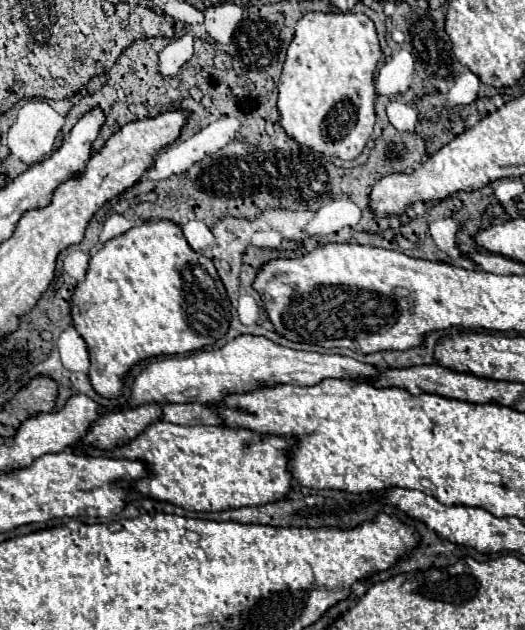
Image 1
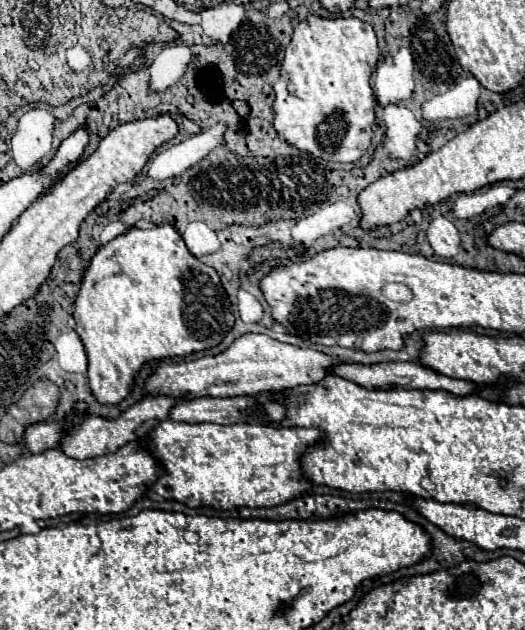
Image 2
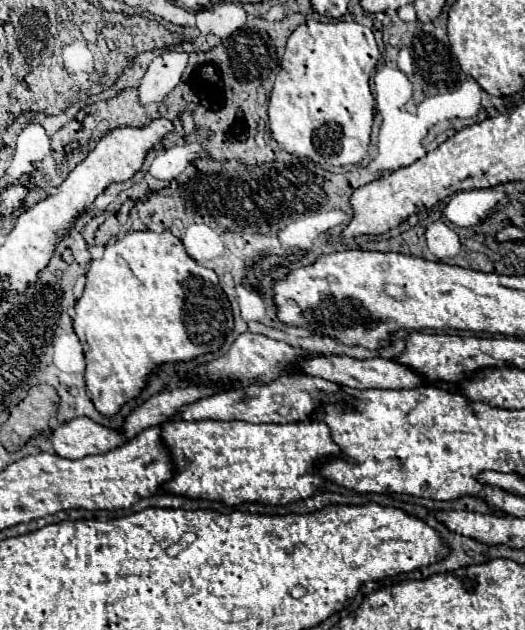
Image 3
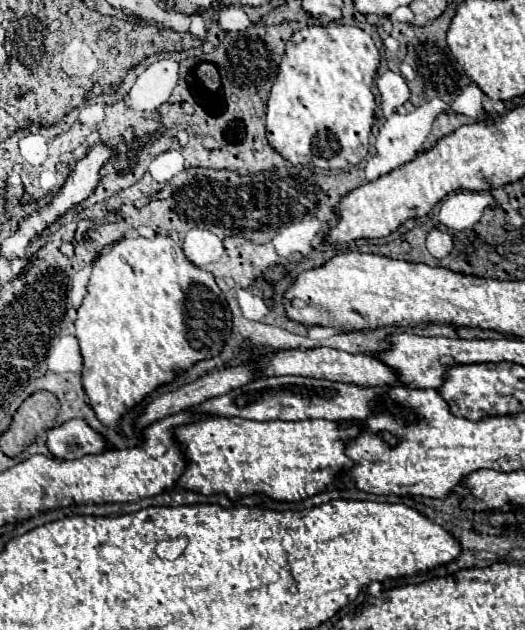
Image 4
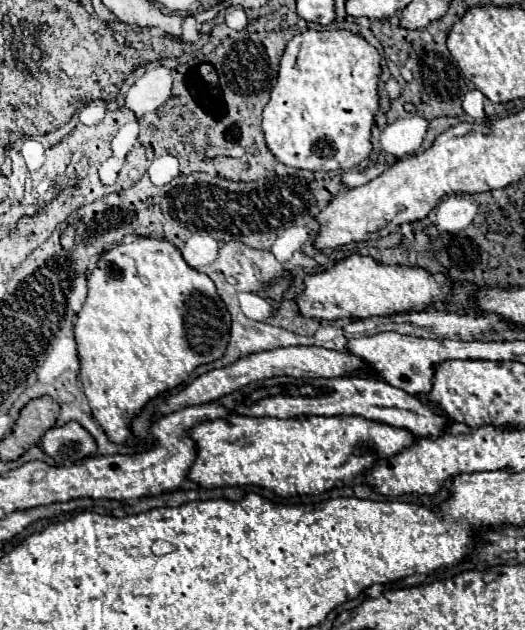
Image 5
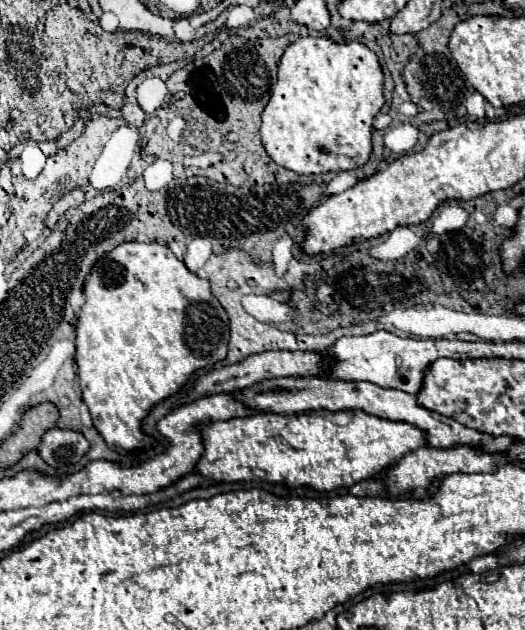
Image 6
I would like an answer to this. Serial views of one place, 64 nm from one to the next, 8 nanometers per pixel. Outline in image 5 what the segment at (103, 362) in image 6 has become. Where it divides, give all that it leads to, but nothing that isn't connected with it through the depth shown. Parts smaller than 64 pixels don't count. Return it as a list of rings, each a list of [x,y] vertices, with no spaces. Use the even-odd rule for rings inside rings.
[[[138,238],[108,250],[88,276],[88,298],[78,312],[74,326],[80,378],[92,416],[112,442],[124,444],[130,438],[128,422],[154,396],[178,386],[200,366],[218,360],[226,352],[230,336],[230,314],[216,292],[214,282],[186,264],[180,250],[168,240]]]

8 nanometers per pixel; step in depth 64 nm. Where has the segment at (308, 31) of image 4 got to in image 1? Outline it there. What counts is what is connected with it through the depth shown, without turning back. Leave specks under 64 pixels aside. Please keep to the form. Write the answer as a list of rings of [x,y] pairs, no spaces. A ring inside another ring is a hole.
[[[306,12],[288,46],[278,84],[280,124],[298,144],[324,156],[354,160],[376,122],[374,72],[382,56],[374,22],[356,12]]]

